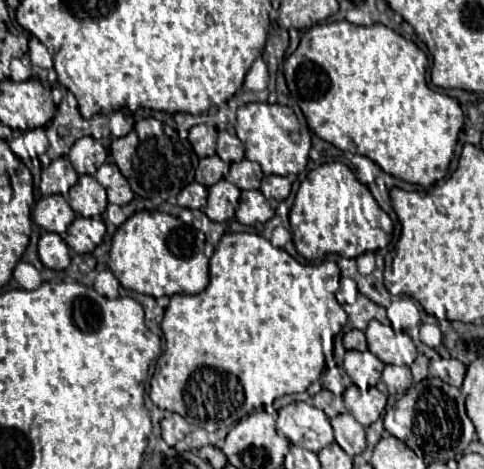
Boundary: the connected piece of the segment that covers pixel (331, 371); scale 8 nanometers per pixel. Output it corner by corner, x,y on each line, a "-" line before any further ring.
327,359
323,387
335,395
341,395
351,384
352,382
343,367
335,365
333,359

